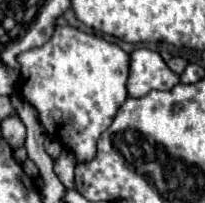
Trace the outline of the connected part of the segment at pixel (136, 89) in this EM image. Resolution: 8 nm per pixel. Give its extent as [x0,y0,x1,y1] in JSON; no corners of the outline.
[127,49,179,97]

